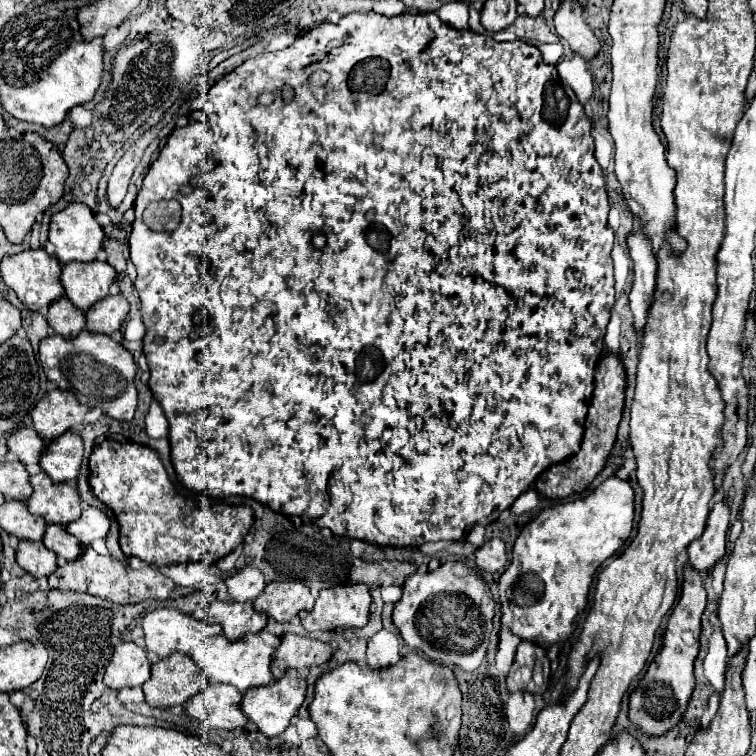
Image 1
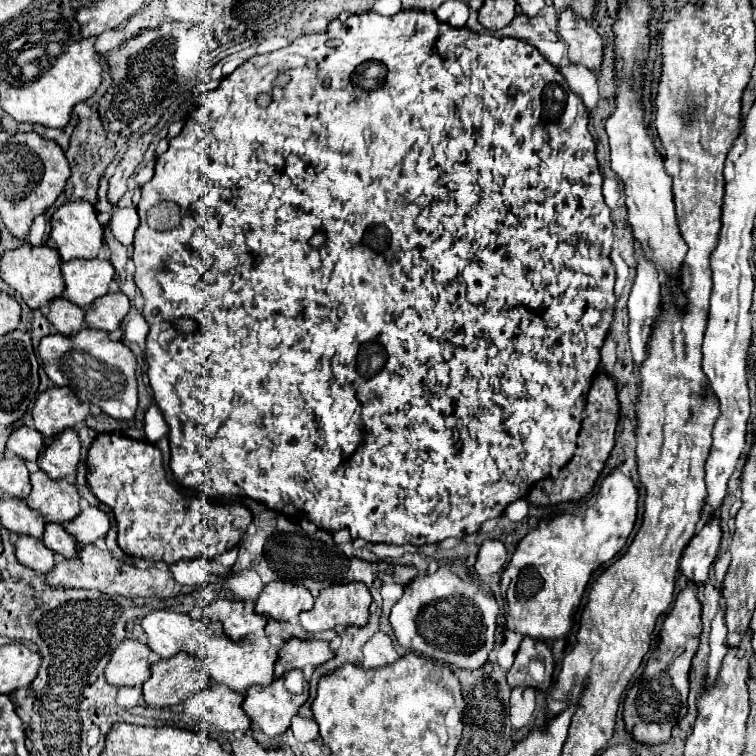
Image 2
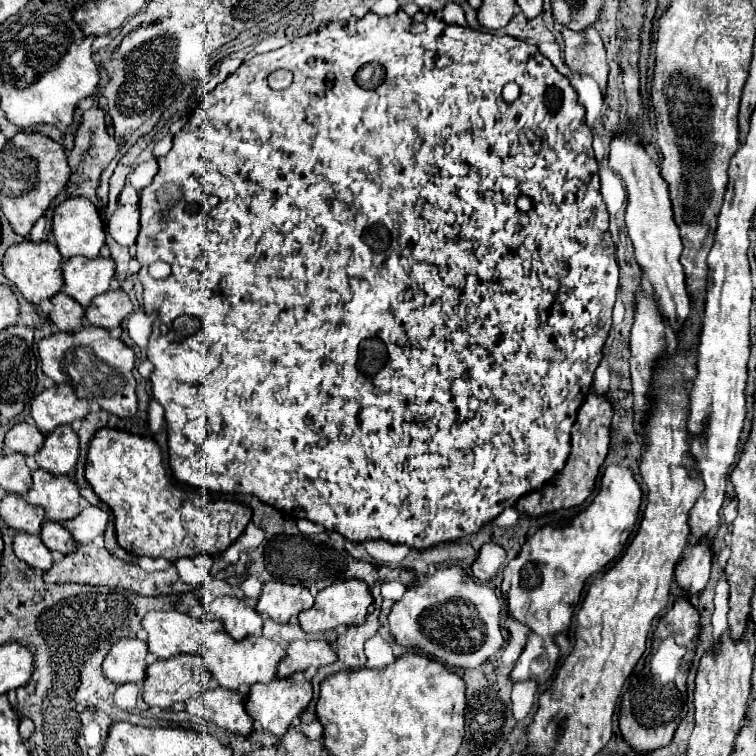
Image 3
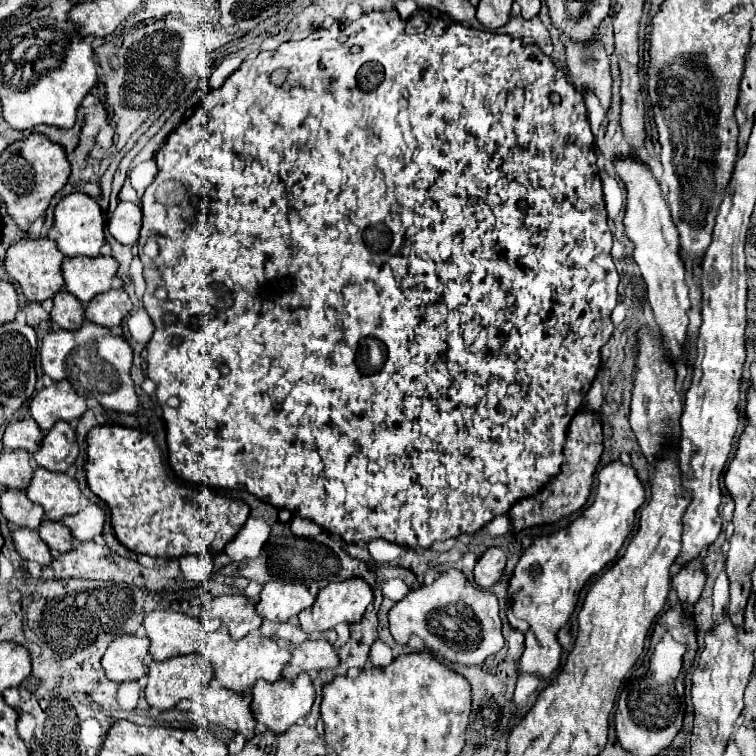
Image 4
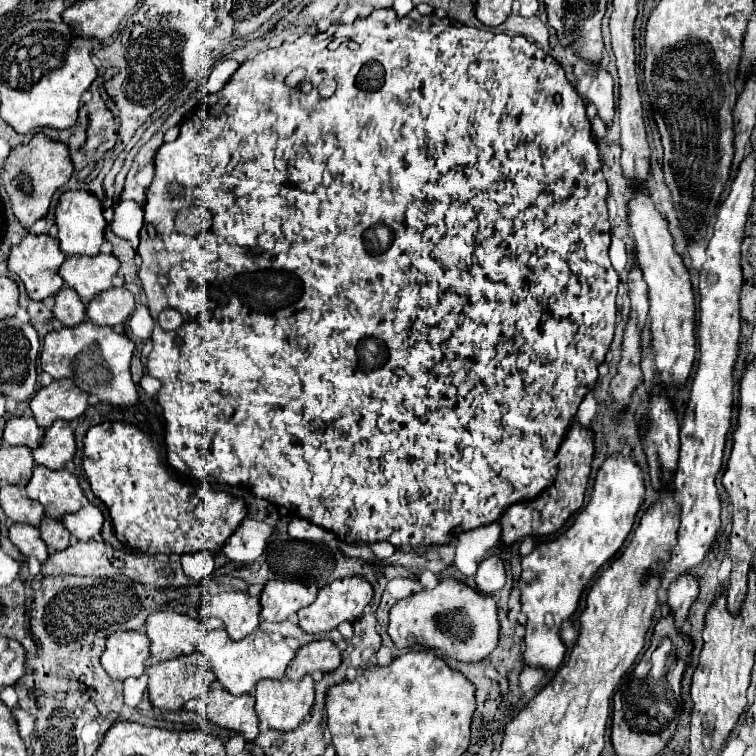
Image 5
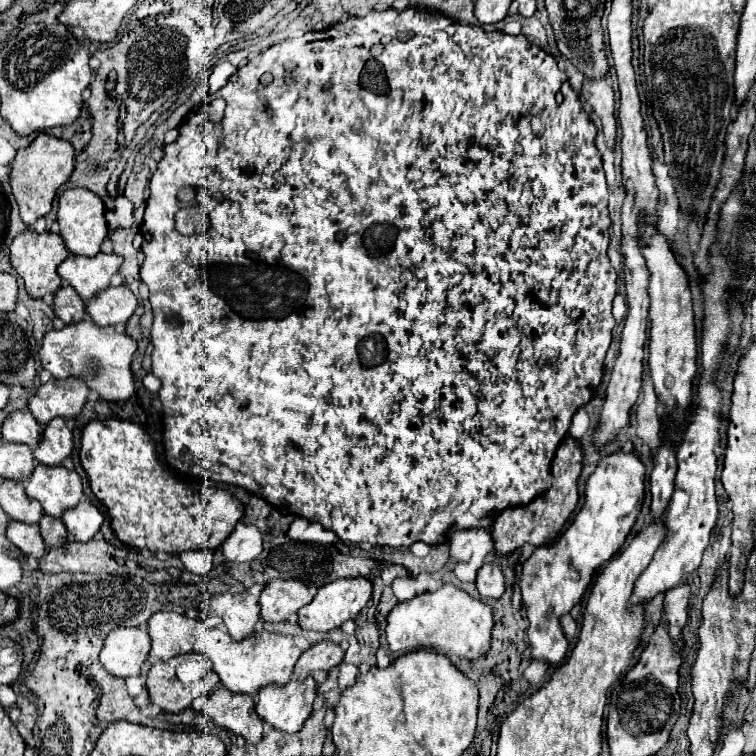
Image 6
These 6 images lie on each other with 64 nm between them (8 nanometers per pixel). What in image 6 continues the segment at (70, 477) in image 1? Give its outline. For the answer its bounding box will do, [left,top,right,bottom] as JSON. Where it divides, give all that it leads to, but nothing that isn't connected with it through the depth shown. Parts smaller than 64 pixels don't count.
[34,418,72,466]

